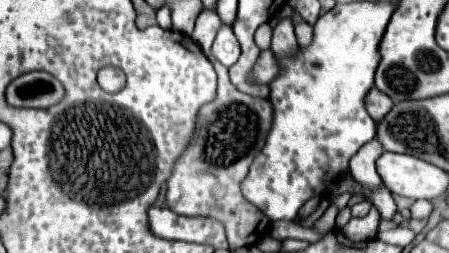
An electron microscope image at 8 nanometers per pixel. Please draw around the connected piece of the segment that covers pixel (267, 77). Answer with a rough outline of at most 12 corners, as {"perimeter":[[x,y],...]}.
{"perimeter":[[264,50],[252,78],[270,84],[280,74],[272,50]]}

